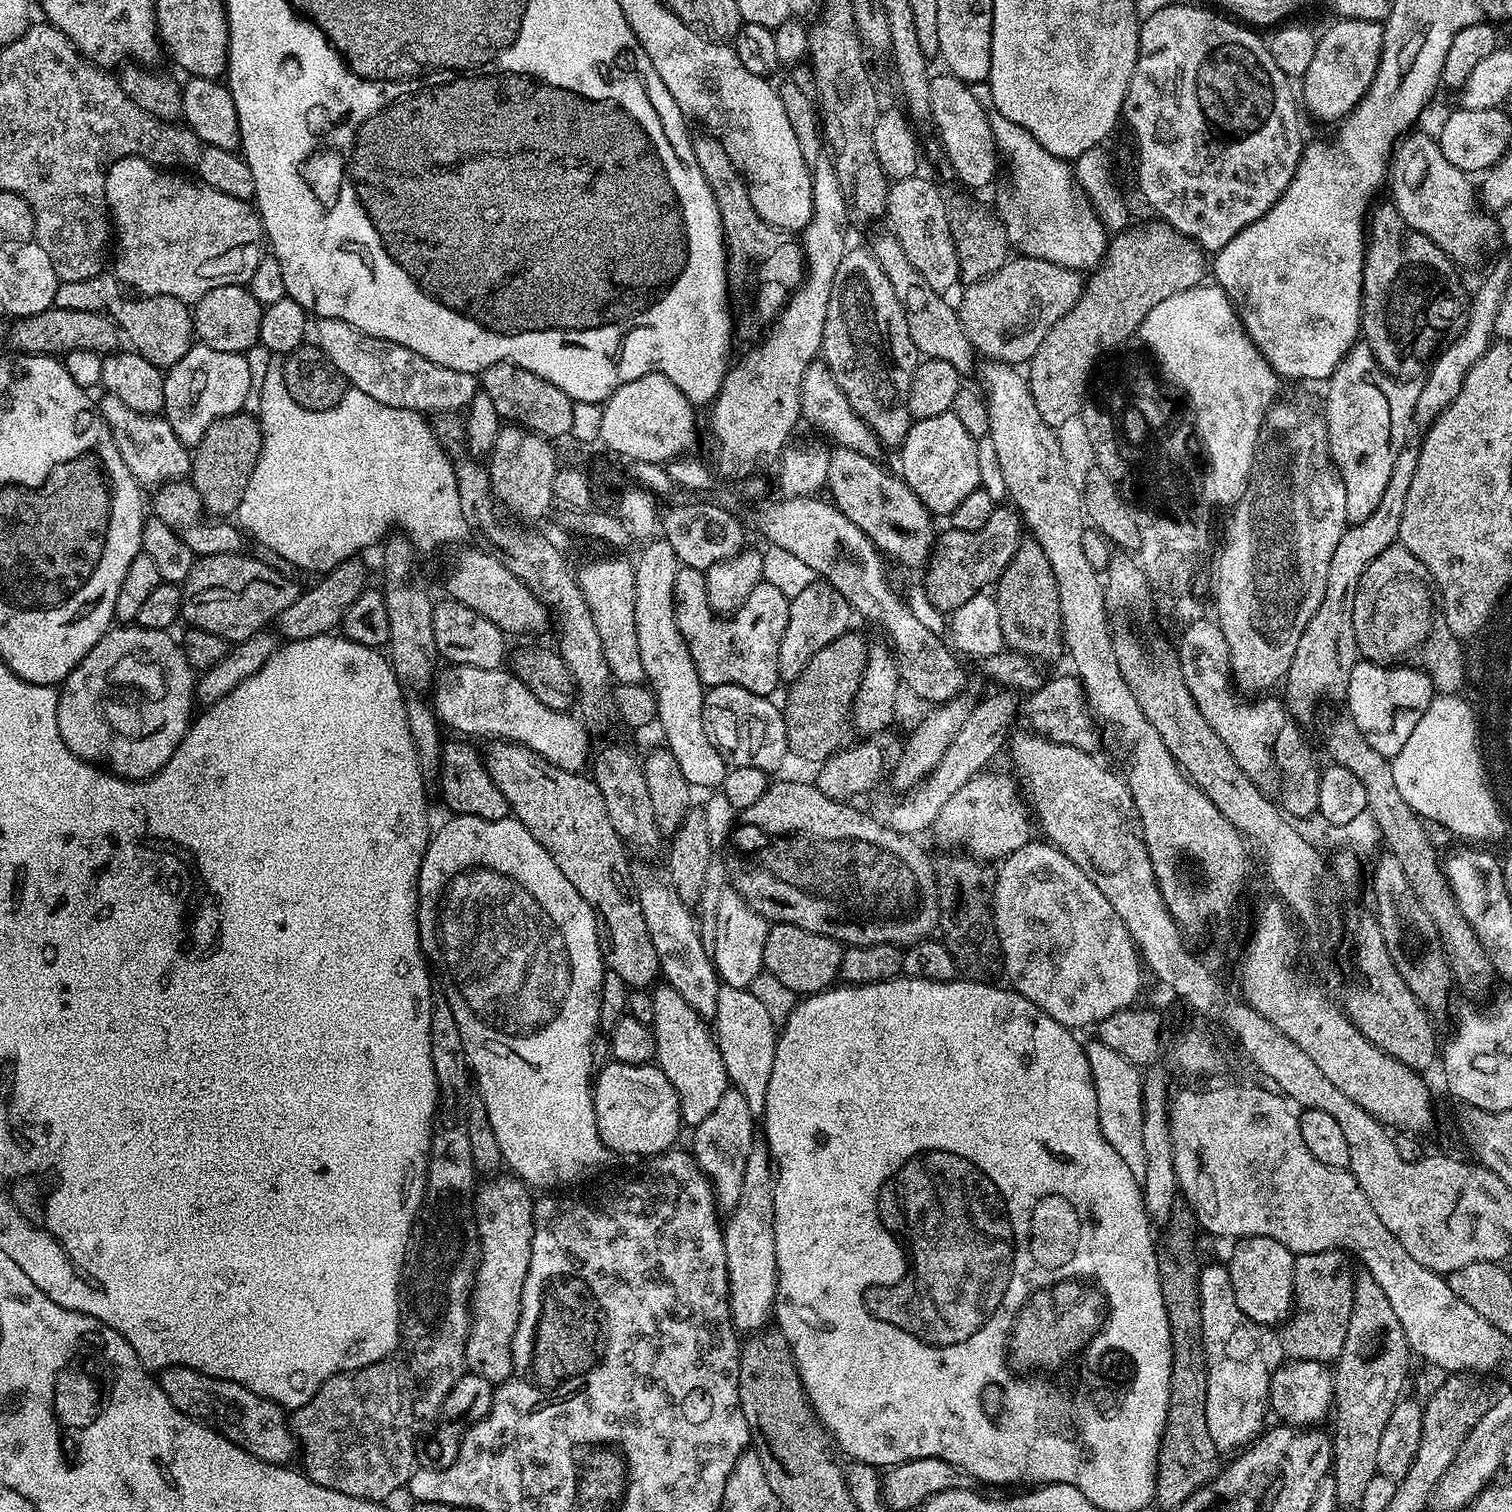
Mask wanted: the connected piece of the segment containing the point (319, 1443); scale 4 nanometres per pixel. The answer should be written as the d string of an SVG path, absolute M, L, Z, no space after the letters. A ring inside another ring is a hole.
M389 1358L387 1360L379 1360L378 1362L374 1362L370 1366L366 1366L365 1368L359 1368L357 1372L339 1372L336 1376L332 1376L330 1379L326 1381L325 1384L314 1394L314 1398L308 1404L304 1404L298 1409L295 1409L291 1413L290 1416L290 1427L292 1430L292 1435L296 1437L298 1441L298 1452L299 1455L302 1457L304 1455L304 1465L302 1465L302 1471L304 1475L309 1476L313 1482L315 1482L318 1486L326 1486L330 1490L338 1490L342 1494L350 1494L350 1498L362 1498L363 1500L375 1500L377 1502L384 1502L387 1501L387 1496L392 1496L395 1494L396 1491L403 1489L405 1485L407 1485L408 1480L412 1477L414 1469L417 1467L418 1461L416 1461L416 1436L412 1433L412 1420L414 1421L414 1405L410 1399L410 1392L409 1389L404 1389L404 1380L406 1384L406 1376L405 1373L402 1371L400 1373L400 1368L398 1365L395 1364L395 1359Z

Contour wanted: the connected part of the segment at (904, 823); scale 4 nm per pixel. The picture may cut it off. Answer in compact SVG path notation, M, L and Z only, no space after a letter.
M996 690L993 696L986 697L981 704L977 703L973 707L970 718L966 718L966 722L962 722L962 730L958 730L954 742L950 742L950 746L942 754L938 766L905 795L908 797L901 804L893 806L890 827L895 832L917 834L916 832L922 831L923 828L924 831L931 829L934 818L938 816L938 810L942 810L942 805L954 793L962 790L962 786L966 786L966 782L970 782L970 778L974 778L991 765L988 763L999 754L1000 750L1002 752L1002 744L1001 741L999 744L996 740L988 740L988 736L1002 731L1005 727L1004 732L1012 724L1011 720L1018 716L1016 696L1017 693L1012 690Z

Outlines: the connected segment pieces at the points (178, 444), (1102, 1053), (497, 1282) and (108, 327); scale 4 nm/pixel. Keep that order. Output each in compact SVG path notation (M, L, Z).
M107 394L101 397L98 407L102 418L110 426L114 442L122 454L122 462L126 462L126 466L141 485L148 487L149 484L149 489L155 490L165 482L183 480L191 473L193 453L189 445L182 443L178 434L174 434L170 422L163 415L140 414L138 410L130 410L130 406L122 402L122 398Z
M1092 1038L1084 1044L1086 1062L1090 1062L1090 1074L1094 1078L1094 1094L1098 1094L1098 1122L1102 1126L1102 1134L1110 1146L1122 1158L1122 1163L1130 1169L1134 1178L1142 1181L1145 1177L1145 1151L1142 1147L1142 1124L1143 1124L1143 1079L1142 1072L1135 1064L1131 1064L1118 1050L1110 1050L1102 1041Z
M496 1174L479 1185L474 1193L476 1210L476 1233L480 1235L480 1265L476 1268L476 1283L472 1286L470 1307L472 1324L468 1327L464 1363L467 1371L474 1376L486 1378L499 1386L512 1375L512 1339L518 1326L522 1306L522 1286L526 1282L526 1270L530 1270L530 1250L535 1216L532 1215L533 1193L527 1184L515 1175Z
M51 307L33 316L21 316L8 332L8 344L13 353L25 356L54 356L62 358L74 350L90 350L107 354L121 347L119 326L102 312L64 310Z

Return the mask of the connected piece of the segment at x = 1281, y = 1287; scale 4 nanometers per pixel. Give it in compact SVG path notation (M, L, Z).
M1246 1236L1235 1241L1236 1249L1226 1260L1230 1282L1234 1286L1234 1298L1242 1306L1242 1314L1255 1324L1279 1325L1288 1319L1294 1308L1292 1299L1292 1262L1294 1254L1282 1242L1265 1236Z

